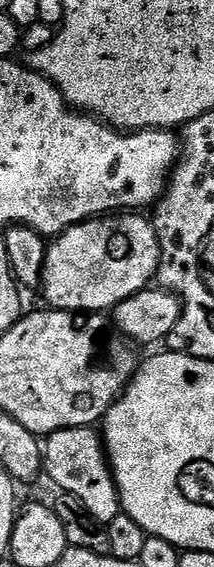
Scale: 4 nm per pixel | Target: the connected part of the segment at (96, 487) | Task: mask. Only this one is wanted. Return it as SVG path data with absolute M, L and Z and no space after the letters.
M93 426L64 428L49 434L43 444L43 472L63 493L76 495L100 523L111 522L121 512L118 486L109 467L105 444Z

